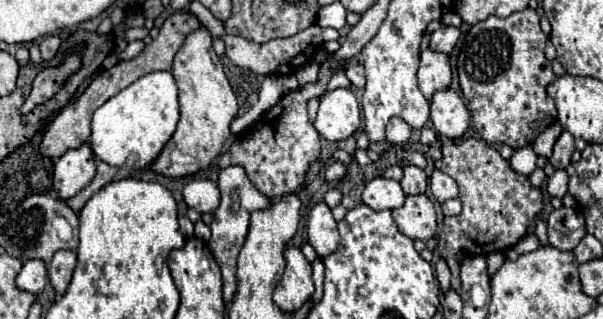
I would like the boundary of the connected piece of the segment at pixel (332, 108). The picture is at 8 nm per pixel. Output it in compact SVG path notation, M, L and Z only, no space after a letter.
M347 88L327 92L319 102L315 130L327 140L345 140L361 126L361 110L355 94Z

